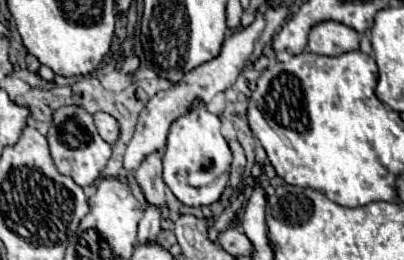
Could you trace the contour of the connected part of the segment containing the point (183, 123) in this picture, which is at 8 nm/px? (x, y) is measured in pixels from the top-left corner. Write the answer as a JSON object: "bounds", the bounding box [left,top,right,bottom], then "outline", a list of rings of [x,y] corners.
{"bounds":[164,99,232,207],"outline":[[[196,99],[190,111],[170,125],[164,151],[164,183],[184,205],[200,207],[212,205],[220,199],[224,187],[228,185],[228,171],[232,163],[232,151],[220,133],[222,121],[218,115],[210,113],[204,101]]]}

